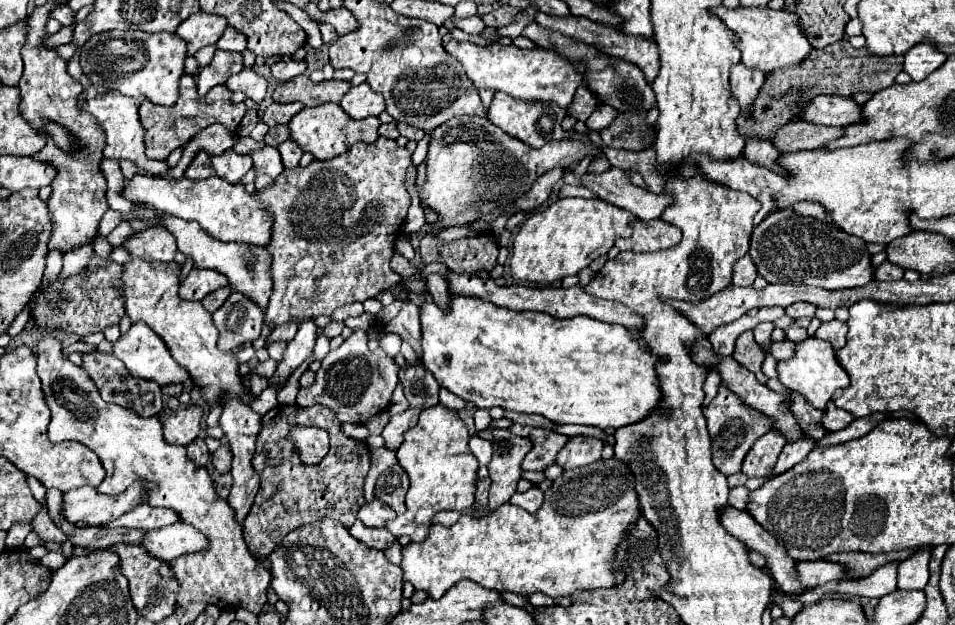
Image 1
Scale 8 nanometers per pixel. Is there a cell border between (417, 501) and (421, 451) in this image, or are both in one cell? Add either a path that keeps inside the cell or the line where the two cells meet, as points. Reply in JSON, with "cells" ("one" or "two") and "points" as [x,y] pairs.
{"cells":"one","points":[[427,478]]}

